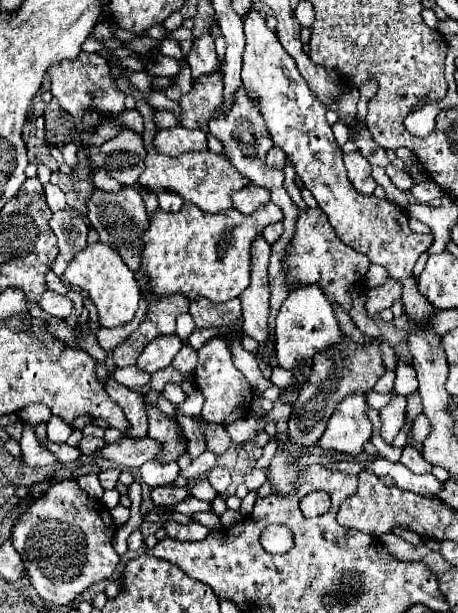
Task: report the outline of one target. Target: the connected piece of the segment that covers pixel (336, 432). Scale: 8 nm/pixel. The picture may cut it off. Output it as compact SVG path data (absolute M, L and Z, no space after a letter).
M364 394L346 396L330 416L326 432L322 434L318 446L324 450L358 456L364 450L364 444L370 440L372 430L366 410L368 406Z

